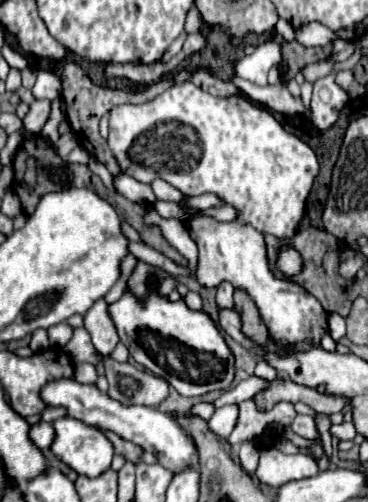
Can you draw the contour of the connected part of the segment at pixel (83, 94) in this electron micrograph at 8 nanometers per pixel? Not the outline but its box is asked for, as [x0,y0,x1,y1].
[62,63,172,175]

